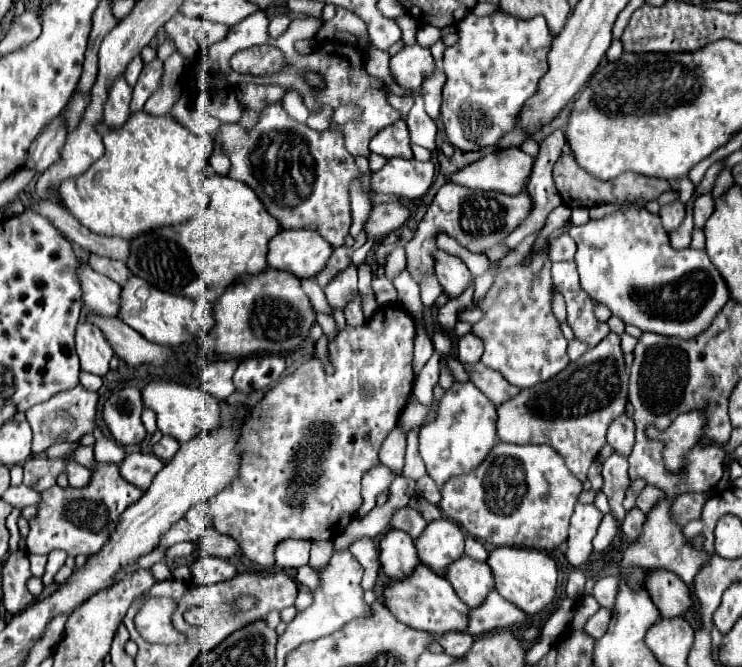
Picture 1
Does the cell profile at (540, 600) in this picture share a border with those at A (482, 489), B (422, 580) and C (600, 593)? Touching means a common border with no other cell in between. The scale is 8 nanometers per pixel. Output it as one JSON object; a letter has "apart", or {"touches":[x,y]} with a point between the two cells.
{"A":{"touches":[521,547]},"B":"apart","C":"apart"}

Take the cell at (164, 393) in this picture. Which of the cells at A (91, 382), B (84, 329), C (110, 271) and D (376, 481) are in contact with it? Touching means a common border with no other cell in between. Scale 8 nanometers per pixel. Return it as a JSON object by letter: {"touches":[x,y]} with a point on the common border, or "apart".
{"A":"apart","B":"apart","C":"apart","D":"apart"}

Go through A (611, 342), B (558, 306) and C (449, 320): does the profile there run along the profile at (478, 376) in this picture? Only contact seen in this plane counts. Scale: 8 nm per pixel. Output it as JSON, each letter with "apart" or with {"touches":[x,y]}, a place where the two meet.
{"A":{"touches":[509,399]},"B":"apart","C":"apart"}

